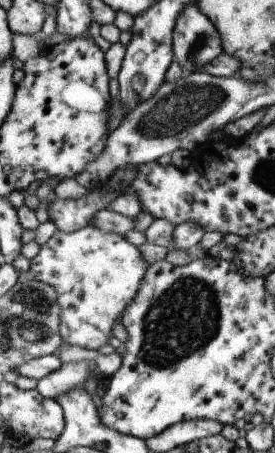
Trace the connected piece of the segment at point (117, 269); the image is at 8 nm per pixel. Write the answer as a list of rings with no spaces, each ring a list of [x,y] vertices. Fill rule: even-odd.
[[[91,224],[75,233],[65,233],[57,229],[52,237],[41,246],[39,255],[31,260],[30,273],[32,278],[53,285],[59,293],[61,337],[63,337],[61,348],[79,346],[98,350],[107,345],[113,335],[115,323],[123,320],[123,313],[137,297],[141,283],[148,273],[149,265],[150,263],[143,259],[139,246],[131,245],[123,235],[105,233]]]

